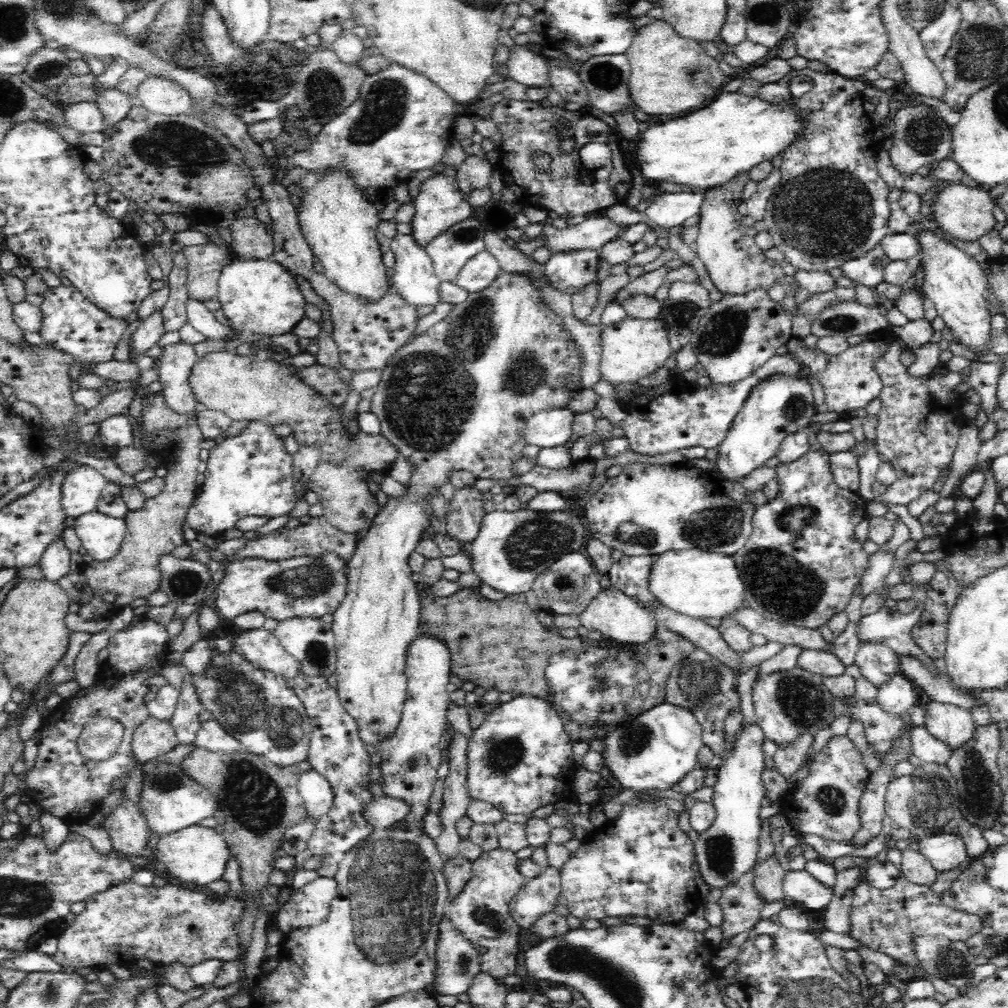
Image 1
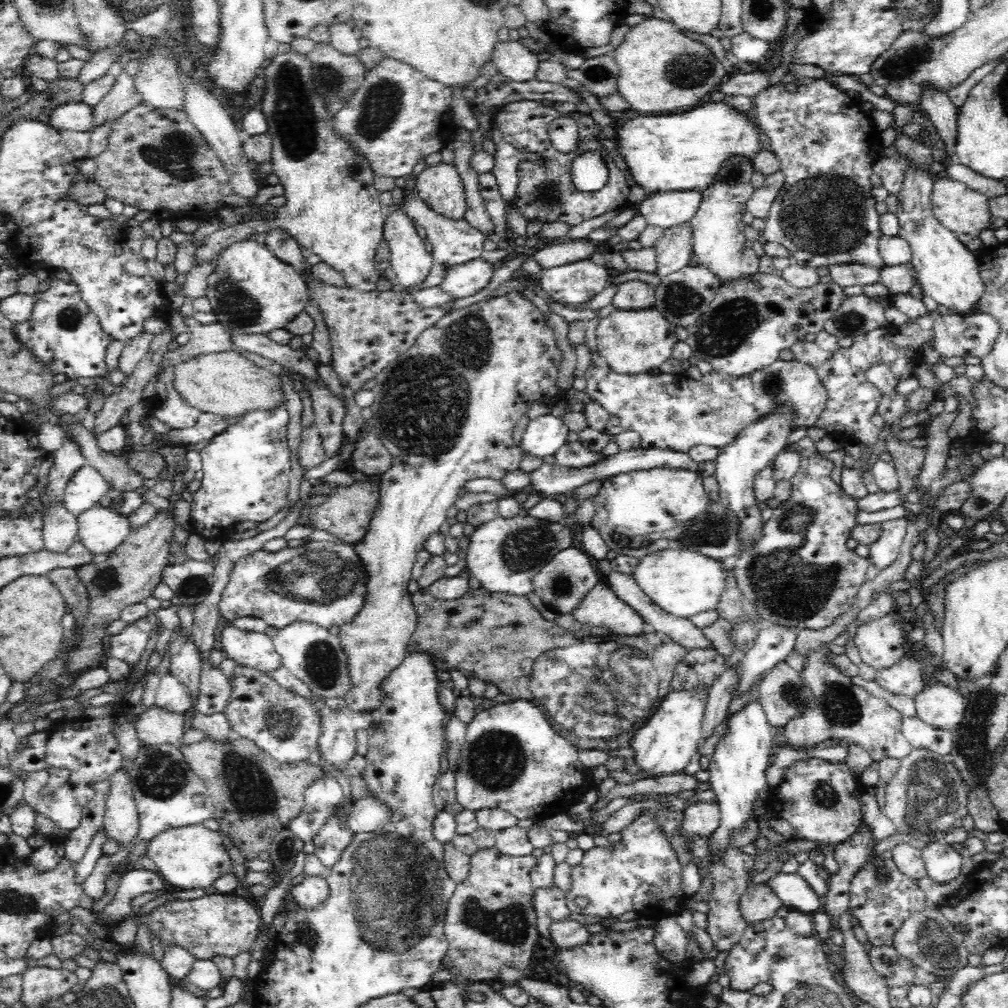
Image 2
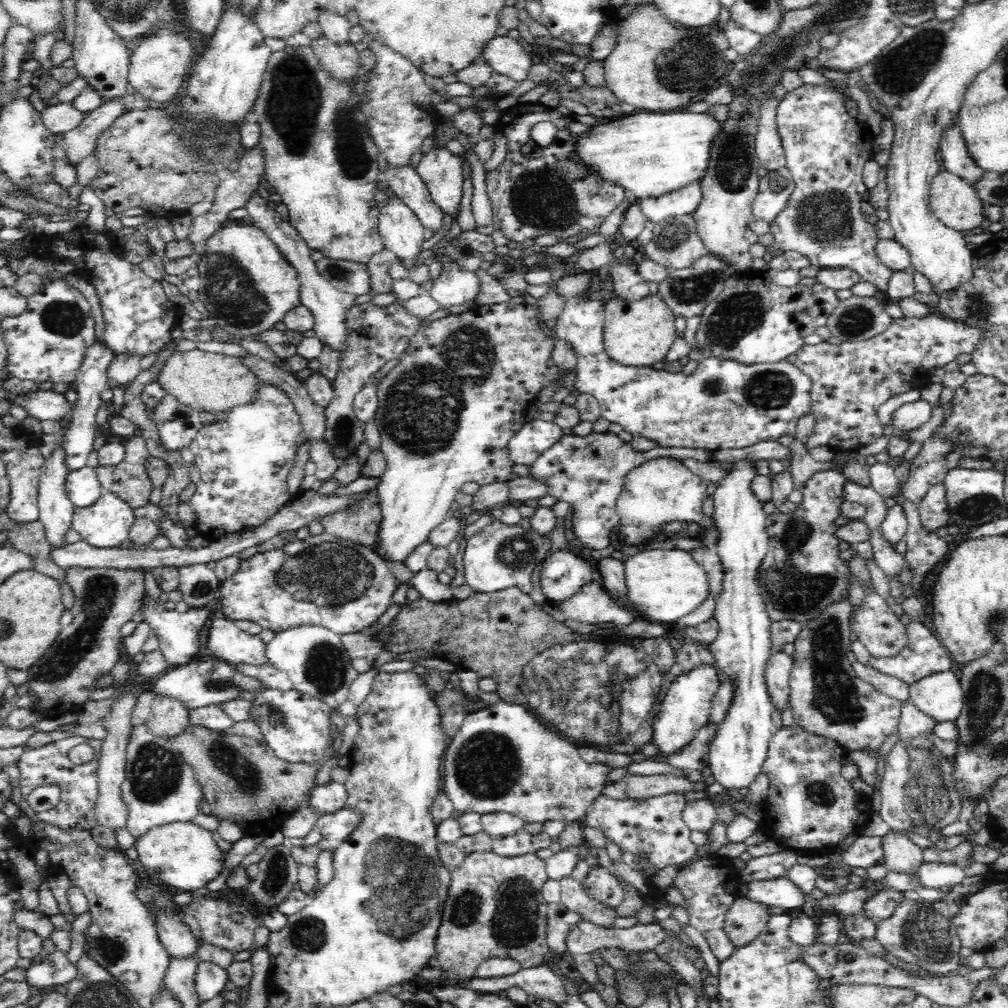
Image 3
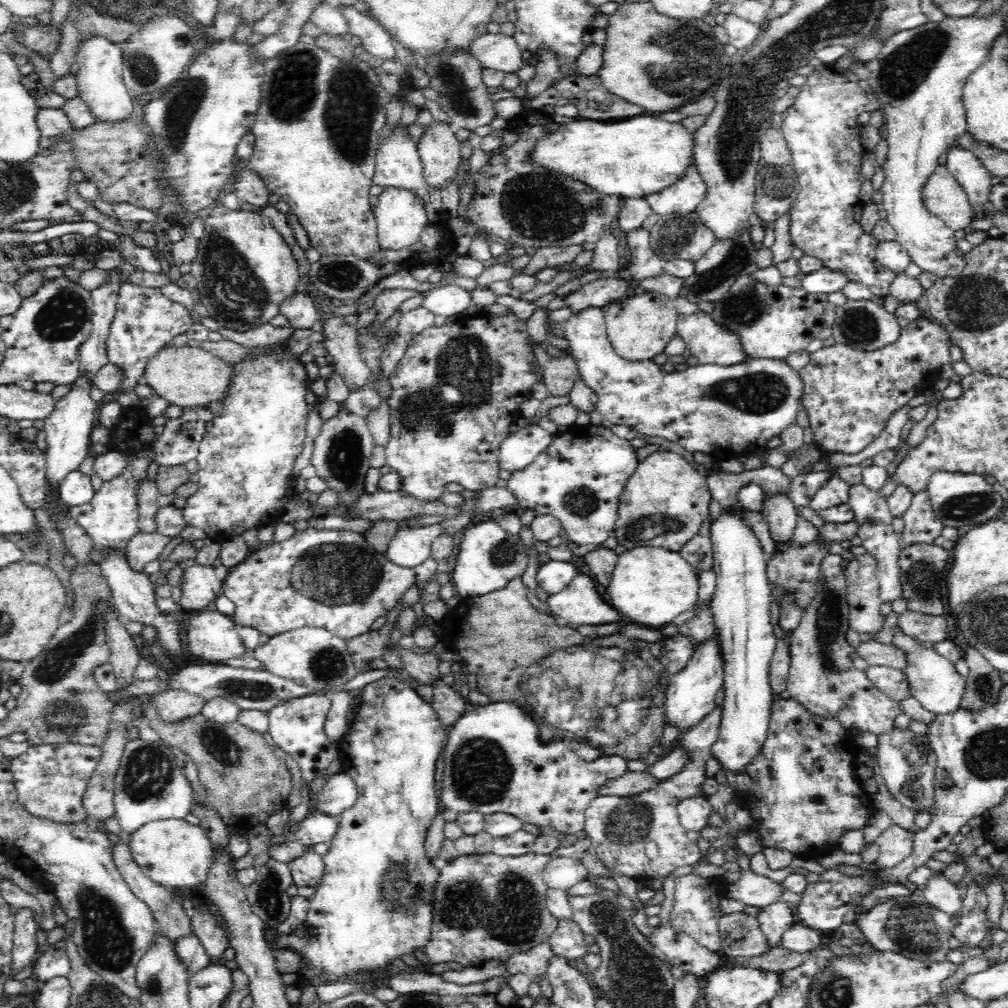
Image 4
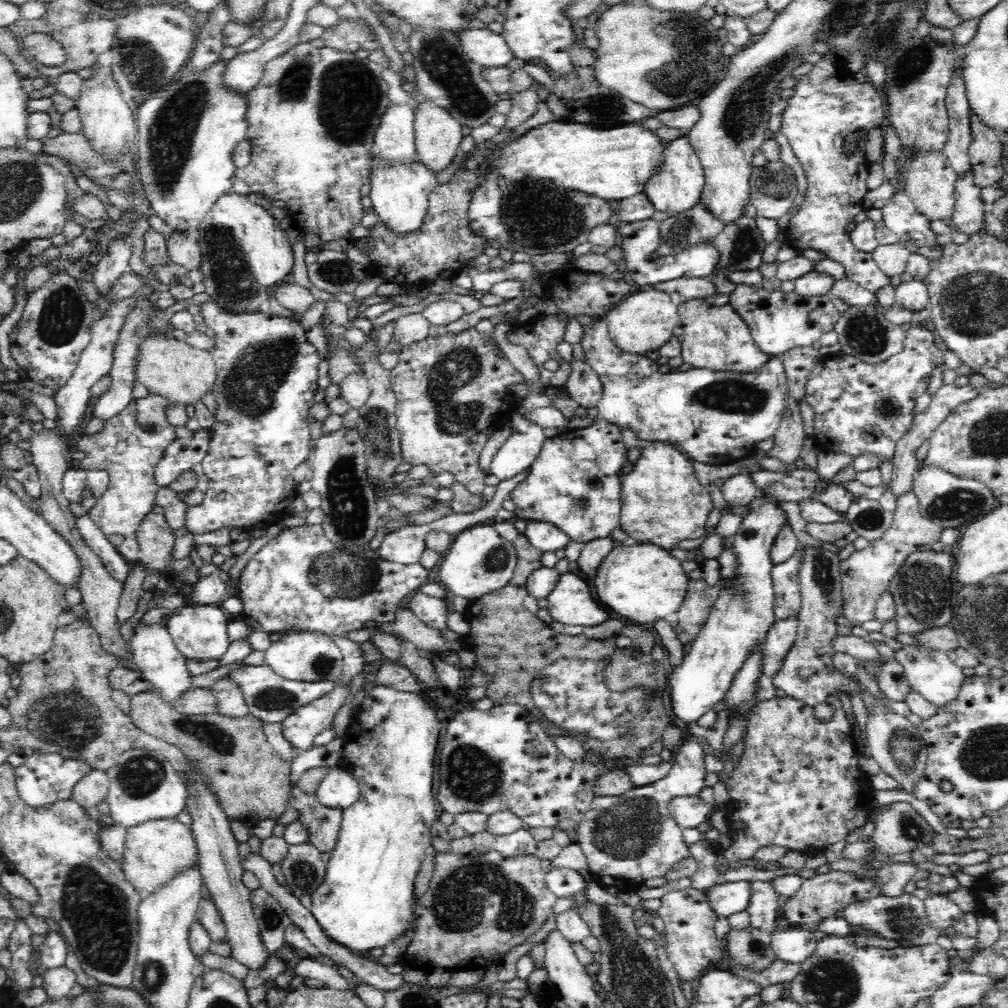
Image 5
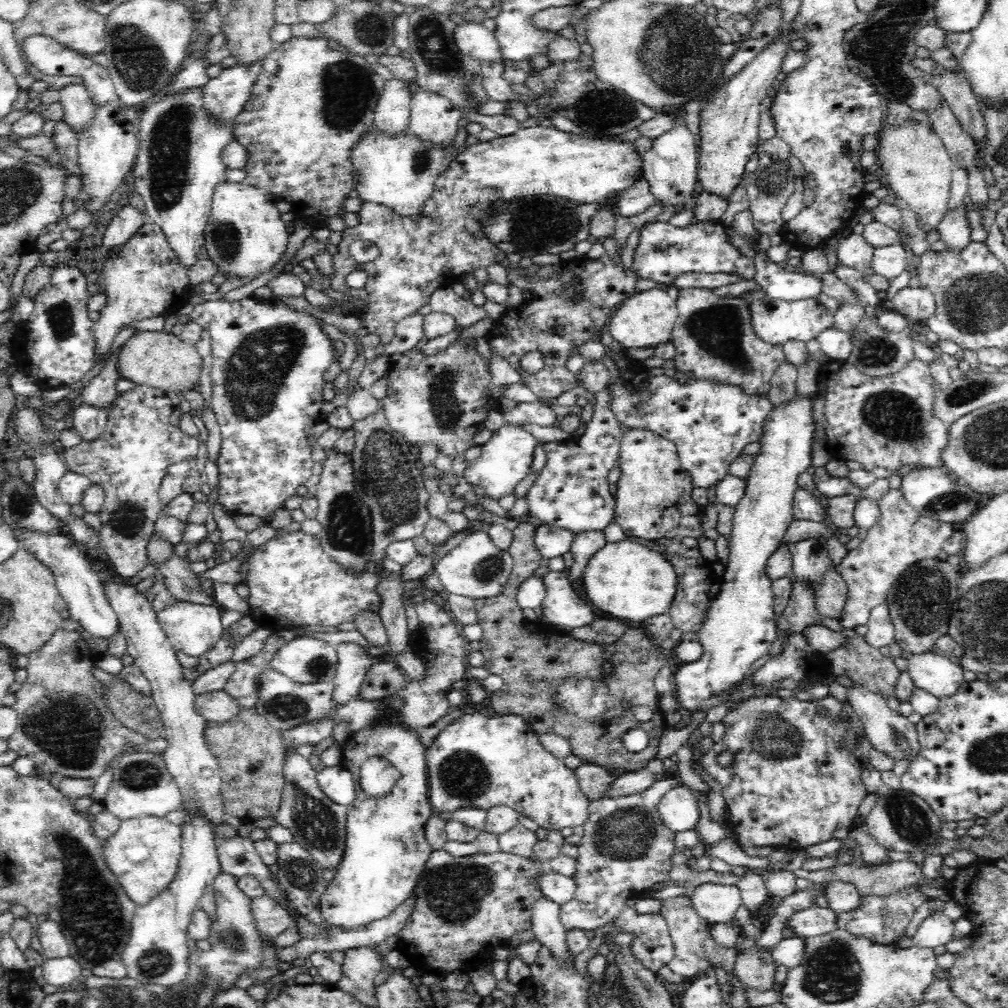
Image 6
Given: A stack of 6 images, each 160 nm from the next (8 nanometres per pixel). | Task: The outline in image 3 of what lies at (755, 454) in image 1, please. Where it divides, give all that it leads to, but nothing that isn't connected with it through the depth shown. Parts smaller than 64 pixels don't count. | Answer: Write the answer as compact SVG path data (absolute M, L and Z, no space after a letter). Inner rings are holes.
M742 458L742 460L734 460L732 463L732 468L727 470L725 477L721 480L720 483L717 484L717 488L715 493L713 494L714 501L714 510L713 510L713 526L716 528L717 532L717 540L715 545L715 550L718 553L718 556L721 560L721 568L724 569L724 576L721 580L722 590L720 594L715 598L715 610L712 613L714 619L717 620L718 631L716 640L710 642L707 646L710 649L710 653L712 653L713 660L716 660L716 666L722 669L729 678L729 682L732 684L733 688L733 698L732 702L729 704L728 712L725 714L724 720L716 726L716 734L713 736L712 742L709 743L709 754L708 754L708 762L707 766L711 770L711 776L714 777L716 782L719 782L724 786L726 792L729 790L737 790L739 791L741 788L749 788L750 784L756 780L756 776L762 772L761 767L764 764L765 759L767 758L767 752L769 748L770 738L774 733L774 727L772 725L772 721L770 721L770 716L772 716L772 711L775 709L773 707L771 701L771 695L768 694L767 691L767 683L766 683L766 668L767 662L772 656L771 654L771 618L768 616L766 609L766 600L763 598L763 594L761 592L761 586L758 581L759 576L759 568L763 562L764 555L767 553L769 549L770 535L766 532L766 520L767 514L762 509L763 503L758 501L756 497L754 497L754 493L752 492L752 487L750 484L754 476L757 475L756 466L754 464L757 460L751 460L751 458Z

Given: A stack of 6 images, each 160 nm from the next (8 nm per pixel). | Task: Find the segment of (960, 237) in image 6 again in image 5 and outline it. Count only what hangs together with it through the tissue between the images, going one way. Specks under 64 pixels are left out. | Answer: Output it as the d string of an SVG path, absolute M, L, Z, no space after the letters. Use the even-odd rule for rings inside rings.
M968 171L957 177L955 182L956 204L952 226L964 234L973 235L984 228L984 216L987 209L982 201L982 187L974 183L974 173Z

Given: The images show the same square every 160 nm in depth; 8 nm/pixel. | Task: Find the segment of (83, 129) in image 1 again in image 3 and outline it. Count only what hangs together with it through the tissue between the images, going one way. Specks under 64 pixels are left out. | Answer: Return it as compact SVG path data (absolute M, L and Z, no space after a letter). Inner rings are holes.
M52 101L41 112L41 118L48 131L62 136L65 132L77 128L84 121L85 114L72 106L72 103Z

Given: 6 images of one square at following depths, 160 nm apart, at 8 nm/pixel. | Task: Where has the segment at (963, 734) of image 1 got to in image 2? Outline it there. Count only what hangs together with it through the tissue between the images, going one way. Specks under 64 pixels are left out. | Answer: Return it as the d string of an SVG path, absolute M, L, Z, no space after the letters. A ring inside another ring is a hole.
M939 681L922 687L913 700L920 720L948 732L960 726L968 701L955 687Z

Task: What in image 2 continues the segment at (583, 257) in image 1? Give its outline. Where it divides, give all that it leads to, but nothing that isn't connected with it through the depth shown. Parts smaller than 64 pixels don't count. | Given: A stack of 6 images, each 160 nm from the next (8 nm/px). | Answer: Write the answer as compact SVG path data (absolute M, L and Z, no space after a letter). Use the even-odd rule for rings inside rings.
M590 259L546 269L539 276L542 289L562 304L586 304L610 285L607 266L598 265Z

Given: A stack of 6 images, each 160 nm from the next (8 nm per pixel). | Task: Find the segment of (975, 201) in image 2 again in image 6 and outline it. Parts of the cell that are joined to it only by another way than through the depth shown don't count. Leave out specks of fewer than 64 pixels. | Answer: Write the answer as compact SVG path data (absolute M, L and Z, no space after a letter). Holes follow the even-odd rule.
M906 120L900 128L884 126L878 134L880 146L875 151L881 180L906 201L910 210L916 214L917 224L930 233L936 229L947 213L951 192L952 159L942 139L928 124L920 120Z

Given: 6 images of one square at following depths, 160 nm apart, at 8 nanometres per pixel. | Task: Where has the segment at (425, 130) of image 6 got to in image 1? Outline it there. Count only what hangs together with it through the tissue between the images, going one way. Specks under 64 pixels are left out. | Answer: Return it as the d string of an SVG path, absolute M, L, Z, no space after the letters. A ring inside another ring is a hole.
M436 173L421 183L419 194L413 204L415 212L410 222L412 232L409 235L422 247L426 247L434 235L473 216L473 206L463 197L463 191L459 189L458 183L452 176L444 176L441 173Z

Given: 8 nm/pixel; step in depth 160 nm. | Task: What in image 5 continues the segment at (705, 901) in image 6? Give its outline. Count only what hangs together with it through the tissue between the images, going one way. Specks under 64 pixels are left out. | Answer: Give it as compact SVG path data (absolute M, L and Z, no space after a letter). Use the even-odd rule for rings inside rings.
M748 880L726 882L706 888L704 893L718 918L720 916L728 918L736 912L746 910L746 906L750 902L750 892L752 892L750 884L752 882L748 882Z

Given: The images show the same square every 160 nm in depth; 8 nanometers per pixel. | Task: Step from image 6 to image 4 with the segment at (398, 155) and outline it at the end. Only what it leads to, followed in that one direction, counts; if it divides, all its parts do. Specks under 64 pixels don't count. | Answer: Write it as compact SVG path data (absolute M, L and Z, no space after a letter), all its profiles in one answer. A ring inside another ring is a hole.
M388 186L378 196L378 201L374 209L377 224L377 239L384 250L404 250L413 249L420 240L420 234L424 226L428 224L426 217L425 203L422 195L416 193L414 189L406 187Z

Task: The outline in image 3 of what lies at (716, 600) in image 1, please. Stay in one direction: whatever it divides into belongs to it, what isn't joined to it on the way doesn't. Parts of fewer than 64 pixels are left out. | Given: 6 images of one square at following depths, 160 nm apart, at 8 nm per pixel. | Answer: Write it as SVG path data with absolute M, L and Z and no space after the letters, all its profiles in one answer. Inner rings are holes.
M645 545L641 550L623 559L626 600L638 606L648 620L676 626L677 620L695 614L710 594L708 573L692 557L690 551L666 550Z

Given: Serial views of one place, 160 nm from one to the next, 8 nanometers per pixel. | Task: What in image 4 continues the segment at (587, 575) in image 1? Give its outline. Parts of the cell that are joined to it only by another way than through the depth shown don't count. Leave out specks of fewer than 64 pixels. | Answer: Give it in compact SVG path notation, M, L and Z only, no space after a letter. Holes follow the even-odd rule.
M550 559L539 567L536 580L538 586L542 586L543 591L552 595L564 590L578 573L578 568L571 561Z

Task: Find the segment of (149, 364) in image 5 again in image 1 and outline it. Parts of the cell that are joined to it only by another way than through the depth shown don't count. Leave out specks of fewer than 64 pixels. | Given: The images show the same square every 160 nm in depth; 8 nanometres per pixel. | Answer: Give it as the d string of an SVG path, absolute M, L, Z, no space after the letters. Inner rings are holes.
M210 352L193 364L189 374L189 385L198 405L210 410L226 412L232 420L268 419L268 423L288 424L292 428L291 436L297 441L299 447L314 446L320 451L320 462L318 467L306 484L308 490L313 490L318 494L320 503L323 506L323 515L328 518L328 522L333 528L340 529L344 533L358 533L366 531L372 526L373 519L379 510L378 499L368 489L368 476L372 472L382 472L388 475L393 468L397 458L396 446L384 436L371 437L366 433L352 435L348 429L342 425L343 407L332 405L322 394L314 391L307 382L295 374L296 367L283 362L274 362L251 355L236 354L230 352Z

